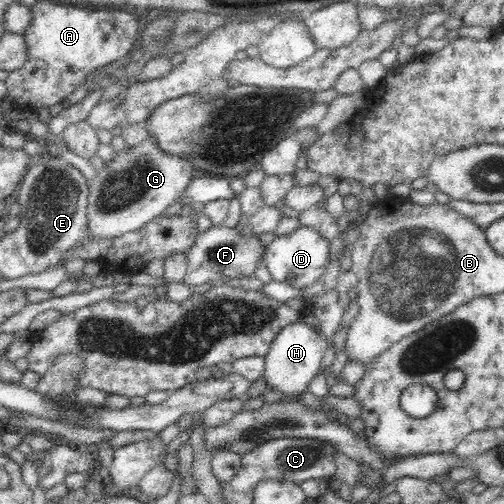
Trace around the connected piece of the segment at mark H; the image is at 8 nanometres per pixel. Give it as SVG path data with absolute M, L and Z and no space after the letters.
M298 320L289 323L275 336L265 354L266 368L263 377L268 387L284 394L284 400L307 394L308 385L321 370L327 348L328 340L320 327L313 327Z

